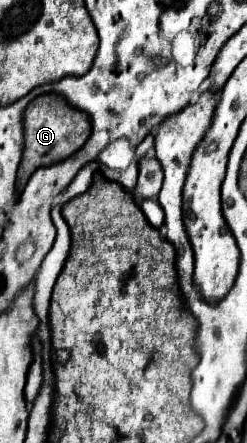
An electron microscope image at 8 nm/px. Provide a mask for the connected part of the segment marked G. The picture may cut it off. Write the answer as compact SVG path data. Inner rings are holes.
M48 93L48 95L36 97L28 105L26 115L24 115L24 157L18 171L16 191L20 193L24 189L26 181L38 167L46 167L50 163L62 161L70 157L72 153L76 153L86 143L90 133L92 133L90 117L84 111L72 107L62 95Z

